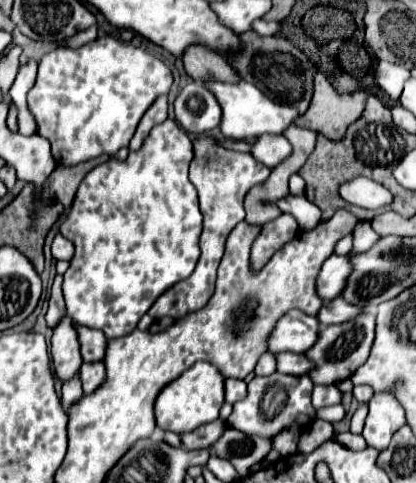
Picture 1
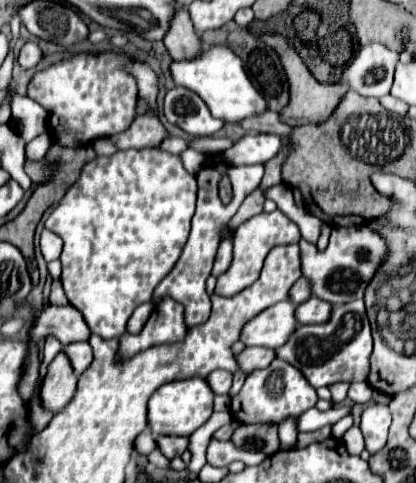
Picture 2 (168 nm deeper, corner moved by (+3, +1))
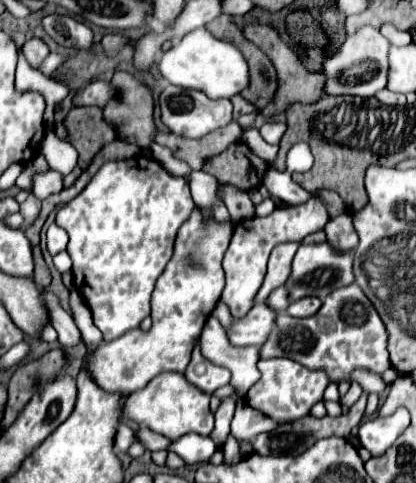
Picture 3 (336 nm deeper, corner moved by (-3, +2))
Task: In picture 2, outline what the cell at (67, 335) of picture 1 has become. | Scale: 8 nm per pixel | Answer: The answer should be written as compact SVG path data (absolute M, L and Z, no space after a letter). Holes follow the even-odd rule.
M60 352L50 364L48 372L40 386L40 404L44 410L58 414L76 392L76 374L70 368L70 360L66 360L64 352Z

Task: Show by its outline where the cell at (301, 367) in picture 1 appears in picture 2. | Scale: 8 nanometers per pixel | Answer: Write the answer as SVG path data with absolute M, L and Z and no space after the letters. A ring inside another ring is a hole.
M246 348L234 356L238 360L240 372L244 372L248 376L248 372L252 372L252 370L266 368L274 360L274 350L270 350L270 348Z

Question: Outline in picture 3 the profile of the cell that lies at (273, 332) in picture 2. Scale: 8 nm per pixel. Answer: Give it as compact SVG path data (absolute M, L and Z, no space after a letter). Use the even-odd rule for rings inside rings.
M254 305L242 319L228 329L228 339L234 345L262 345L276 325L276 311L266 305Z

